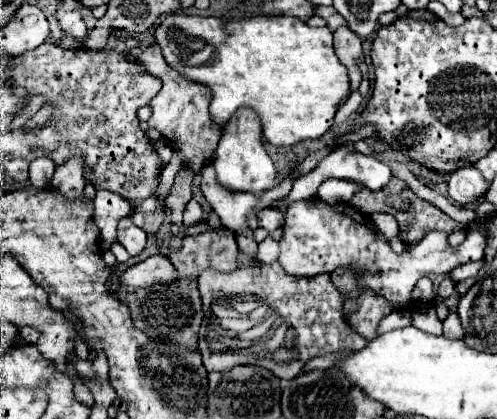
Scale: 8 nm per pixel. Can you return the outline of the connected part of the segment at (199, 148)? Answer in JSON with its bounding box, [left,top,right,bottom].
[136,46,222,172]

